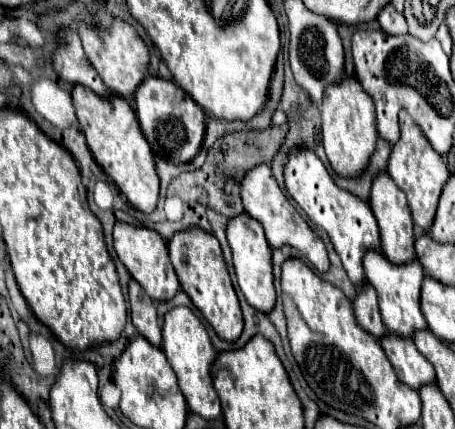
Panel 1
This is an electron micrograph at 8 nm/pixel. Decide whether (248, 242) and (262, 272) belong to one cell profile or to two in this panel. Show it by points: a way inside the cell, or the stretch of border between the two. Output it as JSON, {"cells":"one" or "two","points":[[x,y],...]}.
{"cells":"one","points":[[248,257]]}

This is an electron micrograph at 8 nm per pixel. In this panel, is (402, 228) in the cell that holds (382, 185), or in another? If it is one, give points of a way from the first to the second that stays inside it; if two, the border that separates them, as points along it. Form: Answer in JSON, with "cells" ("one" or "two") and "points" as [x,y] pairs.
{"cells":"one","points":[[393,207]]}

